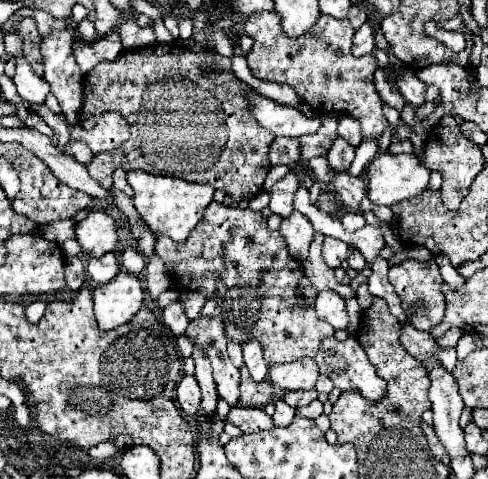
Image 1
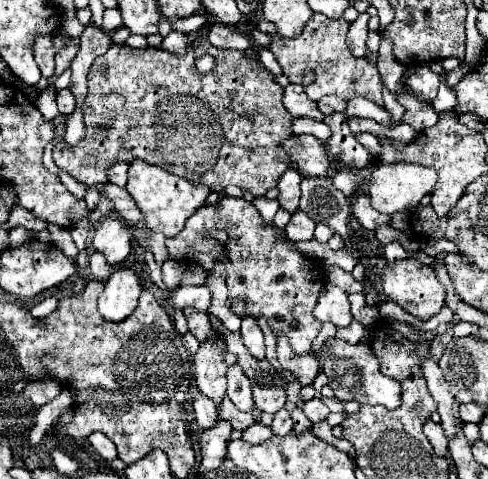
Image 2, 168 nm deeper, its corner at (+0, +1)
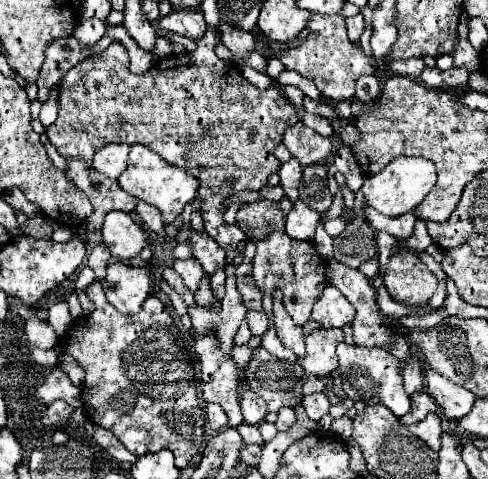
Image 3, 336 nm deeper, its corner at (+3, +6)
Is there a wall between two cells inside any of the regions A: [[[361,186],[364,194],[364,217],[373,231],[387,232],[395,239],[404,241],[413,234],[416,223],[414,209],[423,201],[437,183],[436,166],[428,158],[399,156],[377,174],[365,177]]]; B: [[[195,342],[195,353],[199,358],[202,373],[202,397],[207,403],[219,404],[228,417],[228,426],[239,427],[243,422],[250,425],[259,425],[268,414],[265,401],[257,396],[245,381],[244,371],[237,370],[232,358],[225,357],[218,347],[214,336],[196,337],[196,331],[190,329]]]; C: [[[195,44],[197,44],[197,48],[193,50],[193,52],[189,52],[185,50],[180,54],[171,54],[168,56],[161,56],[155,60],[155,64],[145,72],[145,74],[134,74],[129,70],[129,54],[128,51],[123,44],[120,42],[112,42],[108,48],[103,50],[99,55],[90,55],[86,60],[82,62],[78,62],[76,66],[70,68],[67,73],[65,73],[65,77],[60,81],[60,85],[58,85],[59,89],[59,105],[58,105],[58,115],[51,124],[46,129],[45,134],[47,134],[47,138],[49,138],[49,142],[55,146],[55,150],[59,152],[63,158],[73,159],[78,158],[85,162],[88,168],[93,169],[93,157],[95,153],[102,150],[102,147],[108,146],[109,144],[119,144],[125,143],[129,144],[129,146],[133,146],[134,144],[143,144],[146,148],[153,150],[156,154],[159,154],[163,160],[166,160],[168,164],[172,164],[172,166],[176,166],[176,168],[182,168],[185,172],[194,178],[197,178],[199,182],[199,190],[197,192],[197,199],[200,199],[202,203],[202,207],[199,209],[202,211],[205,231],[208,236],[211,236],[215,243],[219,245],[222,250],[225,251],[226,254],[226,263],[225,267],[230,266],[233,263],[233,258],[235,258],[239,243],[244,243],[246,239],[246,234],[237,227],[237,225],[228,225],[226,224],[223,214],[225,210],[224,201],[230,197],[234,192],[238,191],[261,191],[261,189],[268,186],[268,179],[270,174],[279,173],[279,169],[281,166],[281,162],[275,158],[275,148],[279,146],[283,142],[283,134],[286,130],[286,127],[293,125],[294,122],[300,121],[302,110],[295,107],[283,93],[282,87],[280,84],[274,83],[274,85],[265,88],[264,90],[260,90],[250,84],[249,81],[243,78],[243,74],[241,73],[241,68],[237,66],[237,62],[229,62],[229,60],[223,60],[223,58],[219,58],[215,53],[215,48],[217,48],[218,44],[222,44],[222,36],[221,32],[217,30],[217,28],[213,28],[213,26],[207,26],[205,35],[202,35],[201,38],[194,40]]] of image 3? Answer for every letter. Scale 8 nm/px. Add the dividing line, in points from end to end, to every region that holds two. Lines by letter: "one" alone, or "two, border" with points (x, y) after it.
A: two, border (366, 205), (372, 206), (384, 215), (393, 216), (413, 211)
B: two, border (244, 380), (242, 379), (237, 384), (238, 403), (243, 421)
C: one

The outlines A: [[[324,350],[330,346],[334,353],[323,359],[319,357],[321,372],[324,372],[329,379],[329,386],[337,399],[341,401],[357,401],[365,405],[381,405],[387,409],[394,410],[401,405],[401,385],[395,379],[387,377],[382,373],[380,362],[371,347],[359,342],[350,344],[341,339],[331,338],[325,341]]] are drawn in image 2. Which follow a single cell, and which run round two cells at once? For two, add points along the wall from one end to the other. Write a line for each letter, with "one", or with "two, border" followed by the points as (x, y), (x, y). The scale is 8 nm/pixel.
A: one

